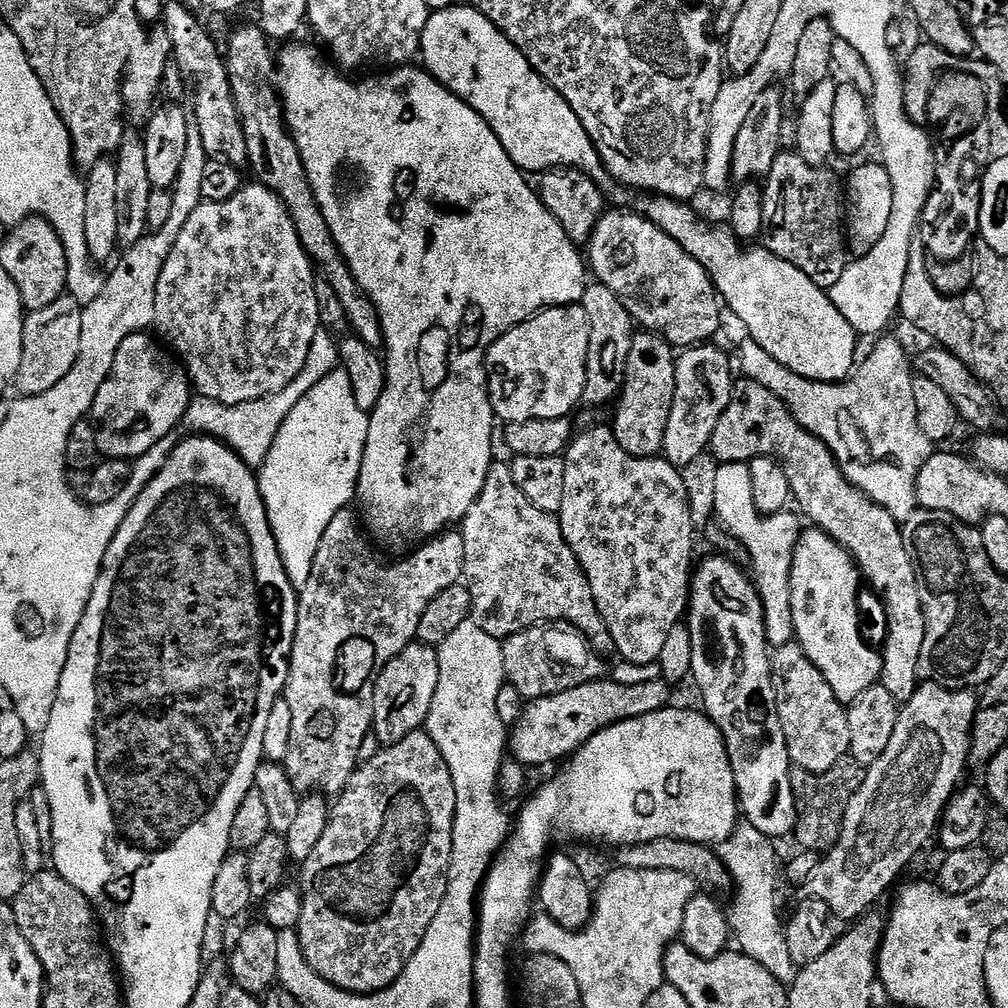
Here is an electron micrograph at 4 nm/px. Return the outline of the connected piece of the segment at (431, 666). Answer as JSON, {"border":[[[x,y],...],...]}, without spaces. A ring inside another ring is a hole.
{"border":[[[413,642],[404,647],[382,670],[374,690],[374,731],[381,745],[402,742],[411,732],[419,732],[428,723],[430,706],[438,690],[440,654],[433,645]]]}

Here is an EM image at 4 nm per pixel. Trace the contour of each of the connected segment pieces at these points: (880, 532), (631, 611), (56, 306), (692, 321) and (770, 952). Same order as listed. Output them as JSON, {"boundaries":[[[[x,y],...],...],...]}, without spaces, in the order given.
{"boundaries":[[[[740,378],[732,385],[732,401],[730,406],[726,406],[726,410],[722,414],[722,418],[718,418],[718,426],[714,426],[714,434],[712,435],[712,442],[710,445],[711,455],[717,456],[717,461],[720,464],[742,464],[759,456],[769,456],[774,458],[779,464],[786,470],[786,476],[790,478],[790,486],[792,487],[792,499],[798,505],[800,503],[799,511],[812,519],[811,523],[820,531],[825,532],[828,536],[834,537],[837,542],[841,544],[847,552],[852,554],[852,559],[856,561],[863,579],[872,583],[872,588],[878,595],[884,599],[884,612],[888,615],[888,641],[885,642],[884,648],[882,647],[882,655],[884,658],[884,665],[880,671],[879,683],[884,684],[889,690],[890,694],[896,697],[897,701],[903,702],[909,700],[913,694],[915,694],[918,687],[918,677],[920,671],[918,670],[918,662],[920,661],[920,655],[922,654],[922,642],[926,638],[926,622],[924,621],[924,610],[920,607],[920,589],[921,585],[918,583],[918,569],[914,563],[914,557],[910,551],[909,545],[906,543],[906,537],[902,531],[901,525],[896,519],[890,515],[880,504],[876,504],[859,488],[855,488],[852,483],[848,481],[844,476],[844,472],[840,469],[840,463],[836,461],[836,455],[830,451],[829,448],[821,442],[814,434],[807,432],[800,423],[794,418],[794,414],[791,410],[781,402],[779,398],[774,395],[770,390],[766,390],[766,386],[762,386],[758,382],[749,380],[747,378]]],[[[611,427],[592,428],[575,437],[563,453],[566,465],[566,490],[562,494],[562,506],[558,513],[560,529],[586,578],[590,582],[590,590],[594,594],[594,602],[610,630],[610,638],[614,638],[614,646],[621,661],[629,664],[655,664],[662,654],[662,646],[666,646],[666,637],[676,624],[685,619],[688,611],[688,593],[692,587],[694,559],[692,551],[696,548],[696,532],[692,529],[692,508],[688,505],[688,488],[684,485],[681,469],[675,468],[670,461],[663,458],[634,458],[618,446],[618,438],[612,433]]],[[[65,294],[58,298],[58,302],[50,302],[50,306],[46,306],[46,310],[28,312],[27,315],[25,315],[22,362],[18,366],[16,379],[14,381],[14,388],[17,388],[17,393],[19,393],[20,396],[46,394],[46,390],[54,390],[54,386],[58,386],[58,382],[62,382],[62,378],[66,378],[66,374],[70,374],[70,370],[74,366],[74,362],[80,353],[83,313],[82,305],[72,296]]],[[[605,211],[586,245],[591,275],[620,299],[641,329],[655,332],[673,346],[711,341],[720,328],[722,301],[708,271],[639,211],[616,211],[620,212]]],[[[747,822],[741,823],[728,837],[728,872],[735,887],[740,887],[732,908],[730,904],[730,928],[735,935],[736,932],[740,935],[739,951],[766,966],[780,984],[791,986],[796,980],[798,966],[790,958],[788,940],[784,937],[785,925],[782,916],[780,920],[780,908],[776,905],[776,848],[772,844],[775,843],[766,834]]]]}

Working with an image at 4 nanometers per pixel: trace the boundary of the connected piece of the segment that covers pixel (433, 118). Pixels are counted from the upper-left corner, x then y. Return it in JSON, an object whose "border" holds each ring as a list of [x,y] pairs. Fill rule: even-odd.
{"border":[[[288,48],[284,52],[282,68],[283,71],[284,68],[288,71],[284,88],[282,84],[284,119],[302,154],[314,198],[326,218],[326,224],[334,234],[334,242],[344,255],[344,261],[348,263],[352,276],[359,282],[365,296],[376,305],[376,312],[380,315],[381,327],[385,332],[386,345],[388,344],[388,384],[384,387],[378,406],[372,409],[368,417],[364,462],[360,480],[356,483],[356,495],[359,504],[361,503],[359,511],[366,521],[367,531],[373,541],[381,540],[384,544],[392,543],[396,548],[411,549],[463,521],[470,506],[474,506],[474,502],[482,494],[482,486],[494,463],[492,435],[496,432],[498,421],[492,411],[492,400],[488,396],[488,348],[496,340],[501,340],[511,328],[526,322],[537,312],[543,312],[546,308],[562,308],[566,304],[581,303],[586,287],[586,260],[578,245],[568,237],[566,230],[562,230],[558,218],[554,218],[554,214],[546,210],[537,189],[528,185],[529,177],[512,161],[498,134],[494,134],[482,114],[474,111],[449,88],[442,86],[423,67],[401,66],[383,74],[376,74],[380,76],[373,80],[360,80],[355,84],[354,81],[339,76],[344,74],[335,67],[324,68],[323,62],[316,60],[314,49]]]}

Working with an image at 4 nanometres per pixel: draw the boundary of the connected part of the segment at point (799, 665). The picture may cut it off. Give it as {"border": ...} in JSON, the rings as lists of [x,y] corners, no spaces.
{"border":[[[795,642],[779,645],[771,653],[772,681],[776,691],[776,709],[786,734],[788,757],[795,767],[807,772],[825,772],[849,755],[850,726],[845,705],[830,690],[818,666]]]}

